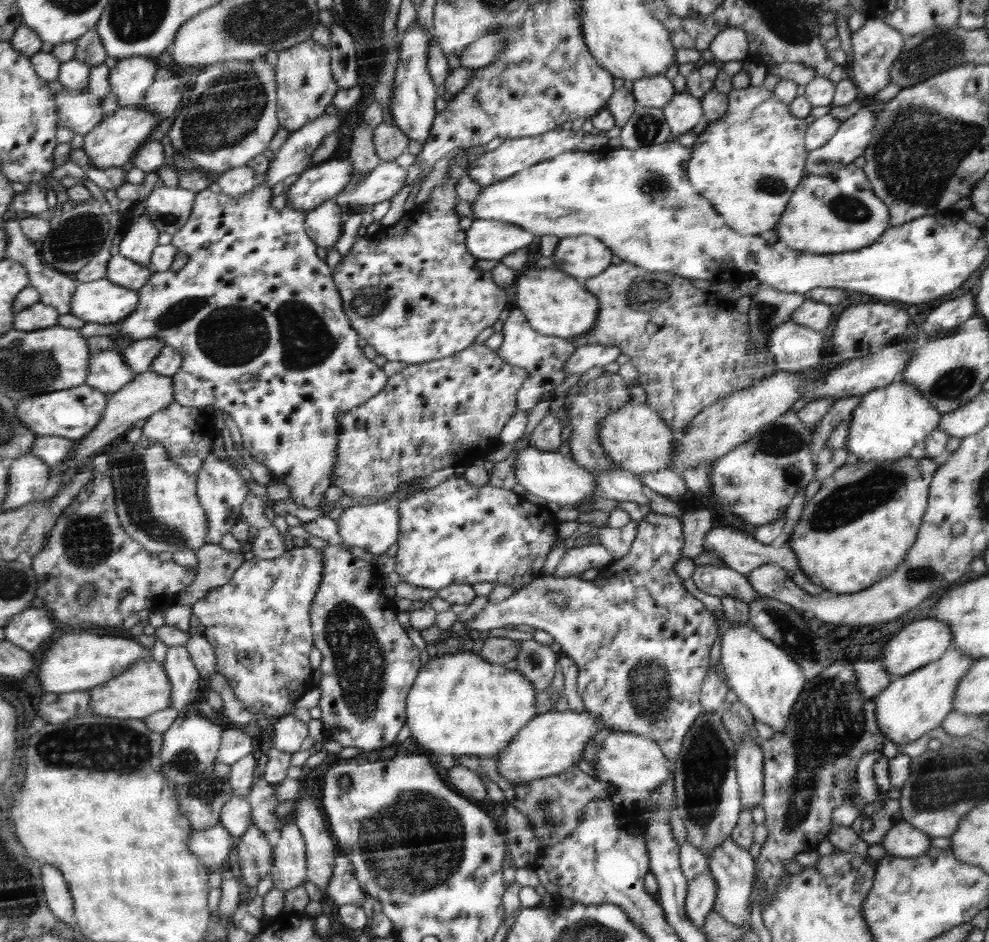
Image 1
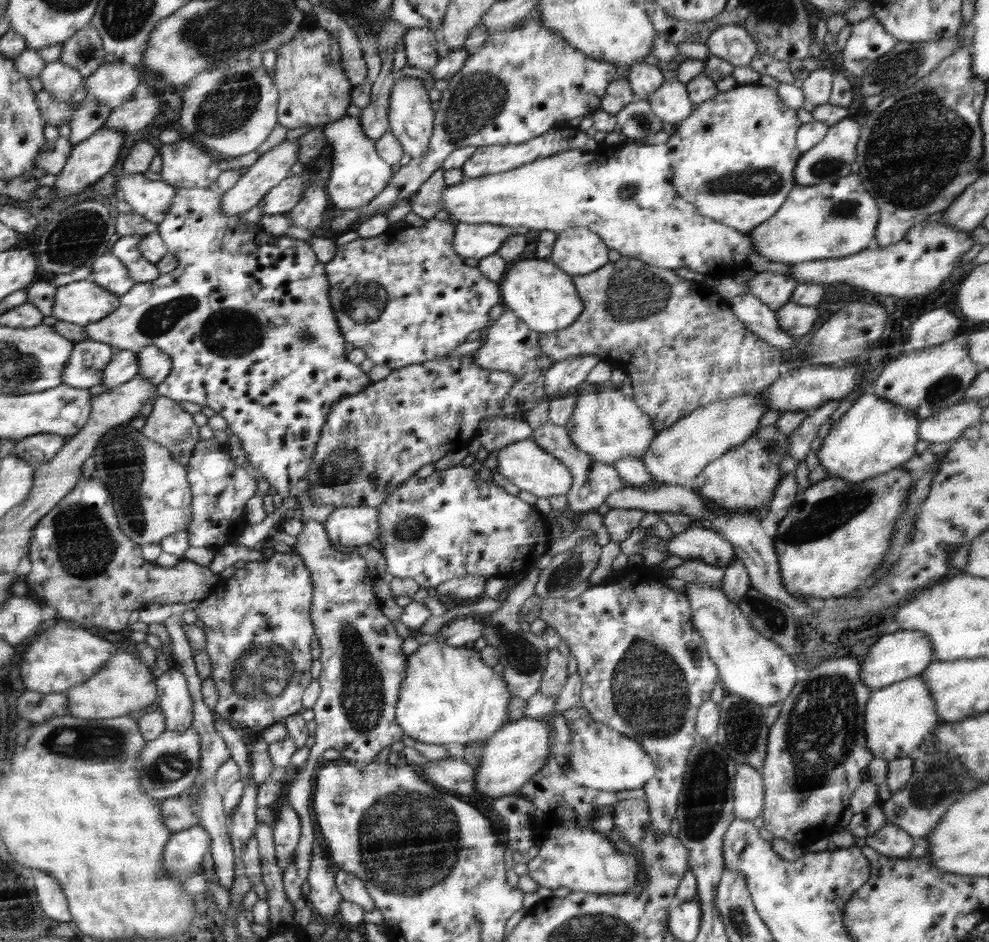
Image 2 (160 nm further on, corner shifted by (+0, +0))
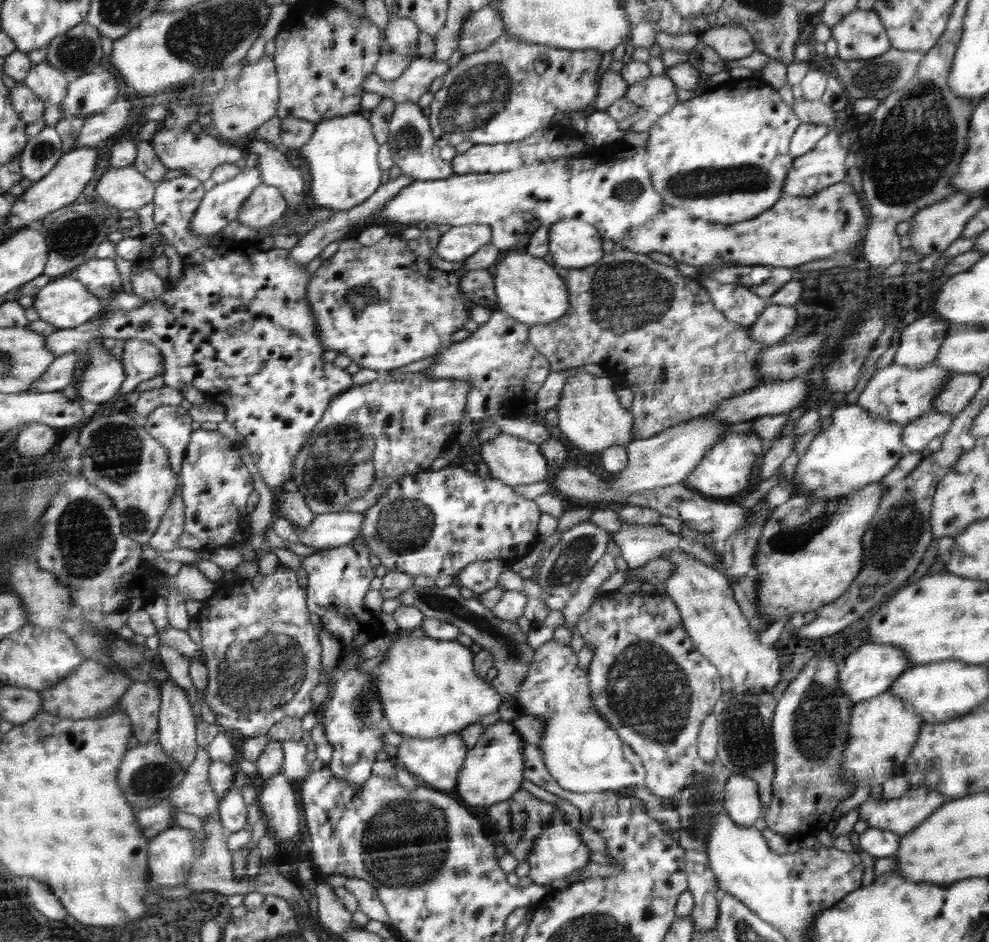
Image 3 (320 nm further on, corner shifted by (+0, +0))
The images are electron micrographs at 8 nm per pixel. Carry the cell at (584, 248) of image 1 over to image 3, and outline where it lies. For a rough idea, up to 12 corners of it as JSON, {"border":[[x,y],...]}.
{"border":[[564,218],[550,226],[550,256],[558,266],[600,261],[592,223]]}

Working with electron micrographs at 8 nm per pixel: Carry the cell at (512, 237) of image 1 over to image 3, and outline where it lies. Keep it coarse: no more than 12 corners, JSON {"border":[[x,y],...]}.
{"border":[[491,225],[451,227],[436,254],[460,262],[491,242]]}

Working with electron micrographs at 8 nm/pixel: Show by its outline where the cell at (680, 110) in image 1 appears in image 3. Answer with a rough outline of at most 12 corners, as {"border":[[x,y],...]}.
{"border":[[665,75],[629,85],[625,97],[656,116],[678,102]]}

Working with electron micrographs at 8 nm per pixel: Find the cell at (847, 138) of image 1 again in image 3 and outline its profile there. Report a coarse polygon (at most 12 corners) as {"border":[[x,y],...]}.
{"border":[[832,127],[793,160],[783,196],[813,196],[847,175],[842,133]]}

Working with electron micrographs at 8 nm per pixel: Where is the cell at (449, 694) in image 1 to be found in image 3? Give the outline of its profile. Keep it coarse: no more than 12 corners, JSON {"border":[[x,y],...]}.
{"border":[[395,638],[373,673],[400,735],[460,734],[502,695],[457,640]]}

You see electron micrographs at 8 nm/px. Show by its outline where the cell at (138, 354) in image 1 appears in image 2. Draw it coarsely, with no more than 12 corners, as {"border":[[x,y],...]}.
{"border":[[137,351],[114,354],[100,384],[112,390],[139,374]]}

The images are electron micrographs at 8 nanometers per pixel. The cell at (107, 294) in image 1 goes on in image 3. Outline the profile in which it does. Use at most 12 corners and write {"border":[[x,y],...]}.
{"border":[[73,275],[35,292],[38,316],[60,329],[94,318],[103,299]]}

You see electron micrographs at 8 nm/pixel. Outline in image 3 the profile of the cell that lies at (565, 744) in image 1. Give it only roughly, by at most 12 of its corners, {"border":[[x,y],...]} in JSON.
{"border":[[490,725],[466,751],[455,786],[483,807],[522,782],[522,736]]}

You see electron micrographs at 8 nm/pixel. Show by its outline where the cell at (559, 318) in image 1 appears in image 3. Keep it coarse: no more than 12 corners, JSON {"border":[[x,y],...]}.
{"border":[[542,258],[493,267],[496,309],[524,324],[565,315],[568,287]]}

